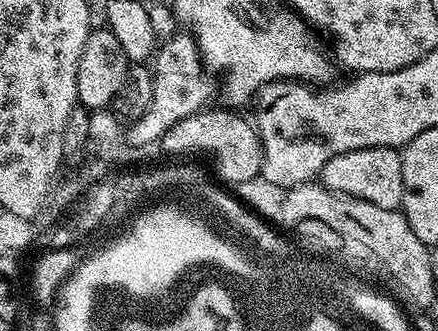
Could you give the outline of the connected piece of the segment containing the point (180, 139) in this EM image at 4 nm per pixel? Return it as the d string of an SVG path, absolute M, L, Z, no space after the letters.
M219 106L198 111L190 117L174 124L162 137L161 149L164 148L170 156L212 156L213 171L217 177L228 186L237 186L246 180L252 180L261 175L263 166L263 144L253 123L230 108Z

